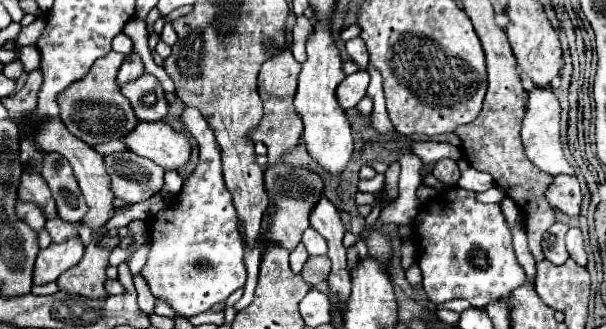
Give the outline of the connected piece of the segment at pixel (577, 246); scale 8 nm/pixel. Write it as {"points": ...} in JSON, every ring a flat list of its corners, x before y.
{"points":[[572,227,572,229,568,231,568,235,566,235,566,247,568,247,570,257,572,257,578,265,586,267,586,251,584,251,582,233,580,233,578,227]]}

